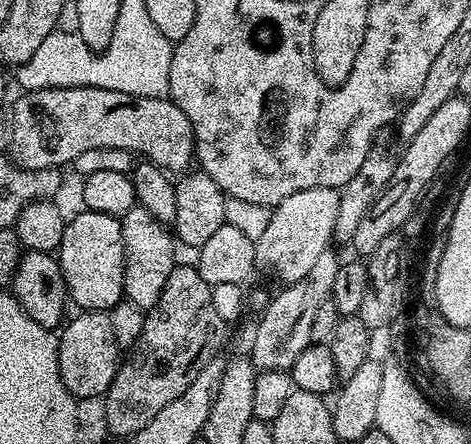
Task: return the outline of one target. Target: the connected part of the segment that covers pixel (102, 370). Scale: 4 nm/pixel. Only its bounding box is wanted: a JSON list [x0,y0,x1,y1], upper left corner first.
[57,310,119,402]

